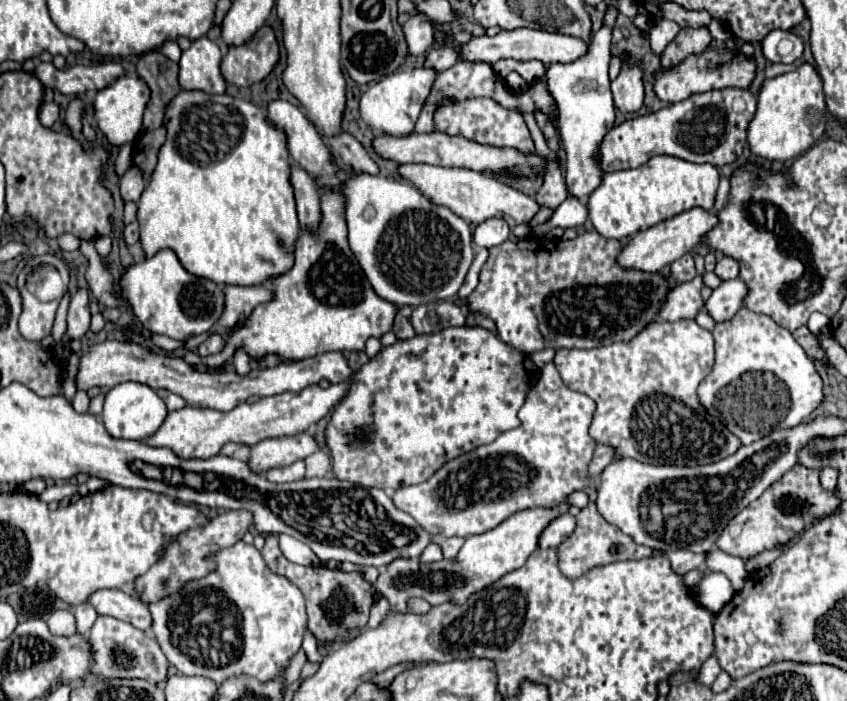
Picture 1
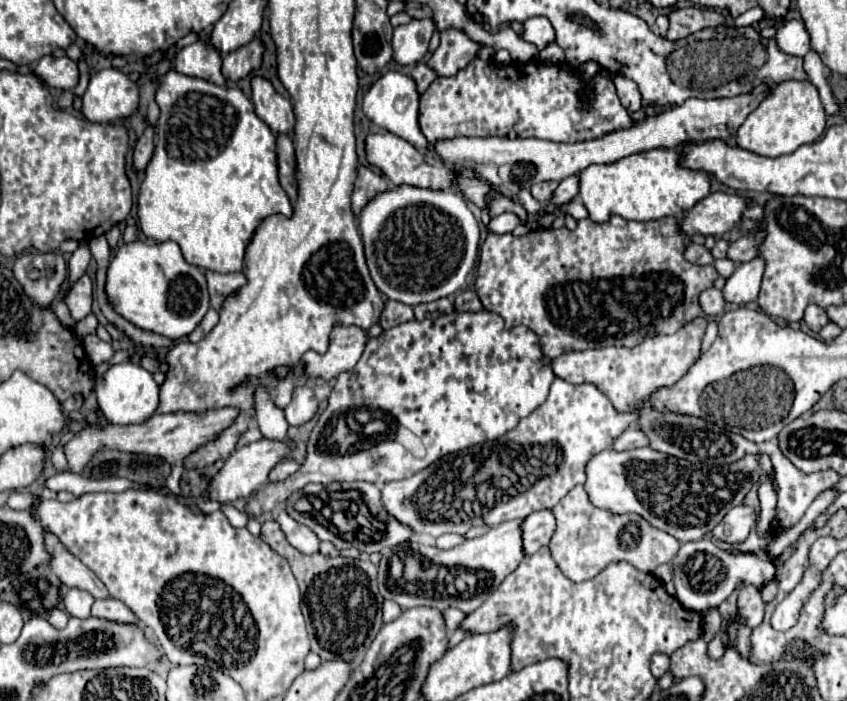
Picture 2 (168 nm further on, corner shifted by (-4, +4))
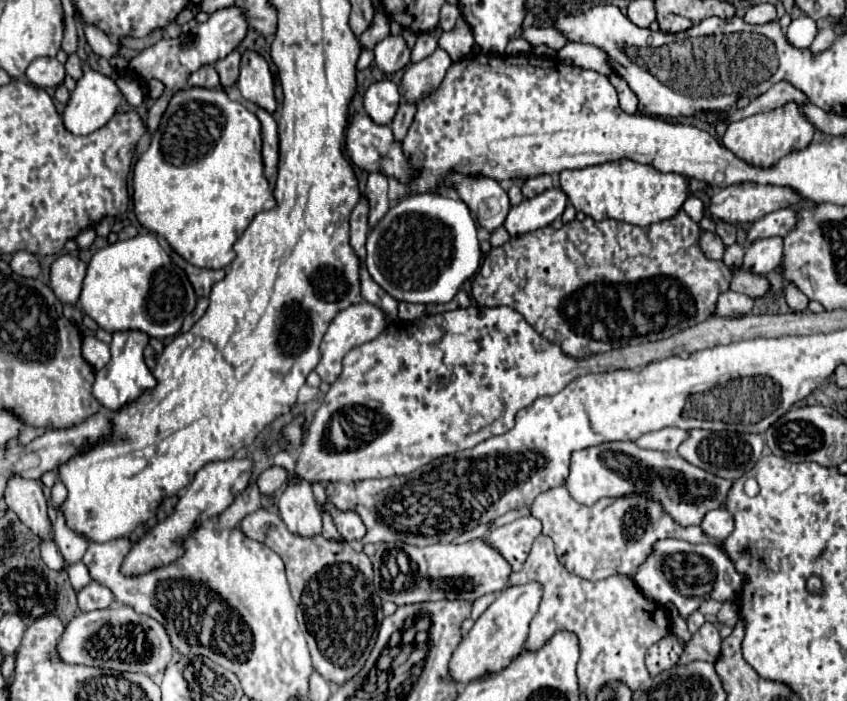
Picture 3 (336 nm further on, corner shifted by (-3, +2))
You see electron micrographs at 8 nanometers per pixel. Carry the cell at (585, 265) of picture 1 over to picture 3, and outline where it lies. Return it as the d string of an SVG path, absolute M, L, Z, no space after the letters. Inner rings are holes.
M683 209L675 213L675 223L659 221L651 227L635 227L615 219L575 219L565 223L559 231L543 227L519 239L511 237L505 245L491 249L473 277L471 295L481 307L513 307L539 335L551 343L559 343L563 351L575 359L627 345L659 341L711 317L717 297L729 289L733 271L723 261L707 259L699 247L699 239L699 223Z

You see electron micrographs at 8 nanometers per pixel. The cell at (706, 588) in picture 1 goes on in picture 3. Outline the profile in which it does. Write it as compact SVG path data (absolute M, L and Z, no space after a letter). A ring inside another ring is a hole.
M659 539L659 543L655 543L651 549L651 555L643 561L643 567L639 567L639 571L633 575L633 583L639 587L639 591L643 591L643 595L647 595L647 599L655 599L659 605L673 603L685 619L707 599L721 603L737 599L743 587L743 577L735 571L731 559L727 559L719 545Z

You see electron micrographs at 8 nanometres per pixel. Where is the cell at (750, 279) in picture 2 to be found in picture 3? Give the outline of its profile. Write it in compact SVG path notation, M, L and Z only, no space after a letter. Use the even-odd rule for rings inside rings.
M783 237L755 239L745 253L743 269L767 275L777 269L783 261Z

